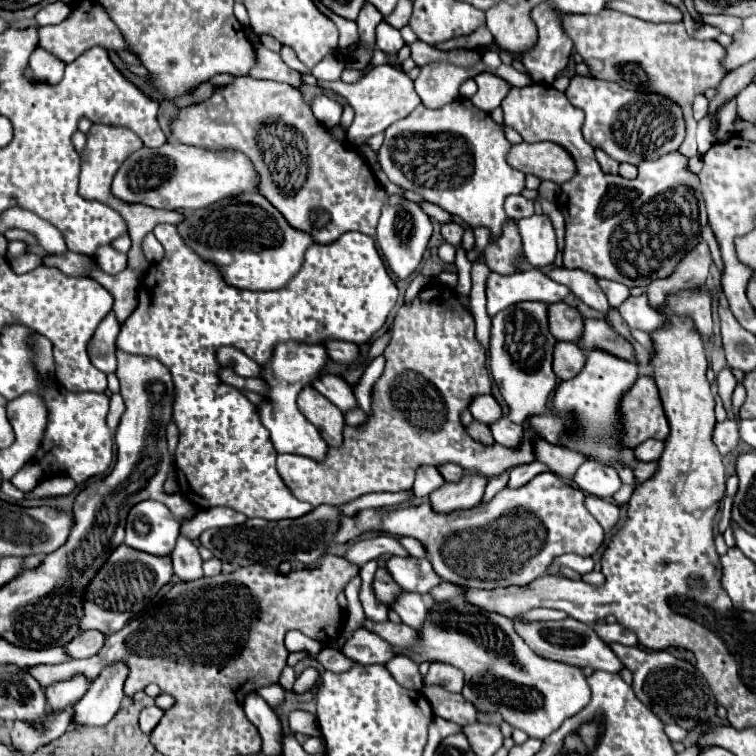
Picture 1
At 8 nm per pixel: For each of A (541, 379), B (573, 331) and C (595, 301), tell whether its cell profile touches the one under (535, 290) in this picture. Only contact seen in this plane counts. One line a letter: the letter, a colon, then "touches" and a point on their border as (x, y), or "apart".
A: touches (520, 301)
B: touches (557, 301)
C: touches (560, 283)

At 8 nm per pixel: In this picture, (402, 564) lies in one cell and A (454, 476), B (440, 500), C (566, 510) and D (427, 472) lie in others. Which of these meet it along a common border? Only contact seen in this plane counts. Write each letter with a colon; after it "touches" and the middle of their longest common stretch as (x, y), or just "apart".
A: apart
B: apart
C: touches (434, 569)
D: apart

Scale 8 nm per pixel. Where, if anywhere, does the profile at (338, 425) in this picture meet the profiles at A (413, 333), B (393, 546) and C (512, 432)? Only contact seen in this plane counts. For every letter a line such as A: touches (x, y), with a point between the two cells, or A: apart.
A: touches (343, 440)
B: apart
C: apart

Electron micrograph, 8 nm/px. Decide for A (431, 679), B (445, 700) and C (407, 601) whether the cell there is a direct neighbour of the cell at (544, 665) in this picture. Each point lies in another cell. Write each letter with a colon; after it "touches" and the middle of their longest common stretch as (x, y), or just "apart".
A: touches (455, 667)
B: touches (468, 701)
C: touches (428, 617)

